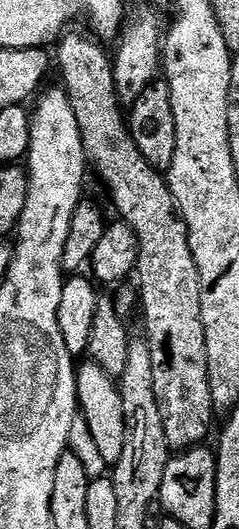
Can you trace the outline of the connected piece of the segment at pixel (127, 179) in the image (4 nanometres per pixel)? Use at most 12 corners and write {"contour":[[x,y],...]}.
{"contour":[[98,39],[57,72],[88,165],[139,243],[157,410],[171,450],[216,415],[201,282],[167,177],[137,150]]}

